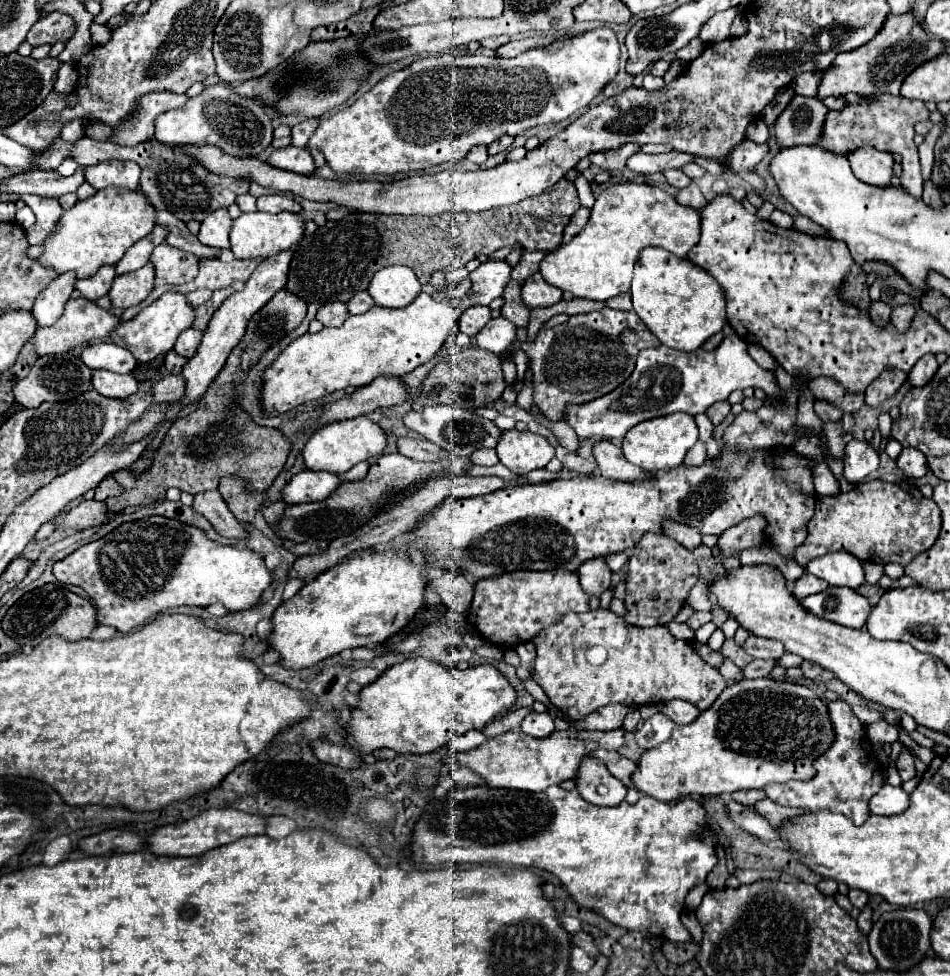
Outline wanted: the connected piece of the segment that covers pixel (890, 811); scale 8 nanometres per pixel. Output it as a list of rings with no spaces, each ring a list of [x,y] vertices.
[[[885,784],[869,802],[871,806],[871,814],[879,814],[879,816],[893,816],[893,814],[901,814],[907,810],[909,806],[909,794],[901,788],[901,786],[891,786]]]

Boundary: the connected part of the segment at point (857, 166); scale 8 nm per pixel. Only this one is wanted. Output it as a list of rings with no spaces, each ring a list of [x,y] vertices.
[[[861,146],[861,150],[847,154],[853,174],[873,186],[889,186],[893,174],[893,156],[889,152],[873,150],[871,146]]]

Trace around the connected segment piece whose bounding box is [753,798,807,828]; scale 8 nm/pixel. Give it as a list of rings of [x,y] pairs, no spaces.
[[[763,798],[761,802],[753,804],[753,810],[755,810],[761,818],[765,818],[771,826],[777,826],[777,828],[779,828],[787,818],[807,812],[807,810],[801,810],[801,808],[785,808],[785,806],[779,806],[777,802],[773,802],[773,800],[769,800],[769,798]]]

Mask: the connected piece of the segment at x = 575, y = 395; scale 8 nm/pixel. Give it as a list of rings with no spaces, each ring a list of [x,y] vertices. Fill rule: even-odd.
[[[603,308],[599,312],[571,316],[569,322],[539,330],[535,342],[523,342],[521,348],[529,358],[529,368],[533,372],[533,402],[549,420],[563,420],[565,404],[589,402],[615,390],[625,382],[633,368],[639,350],[659,346],[659,340],[647,330],[647,326],[631,312],[619,312],[613,308]],[[623,330],[637,332],[637,344],[627,346],[621,342],[619,334]]]

